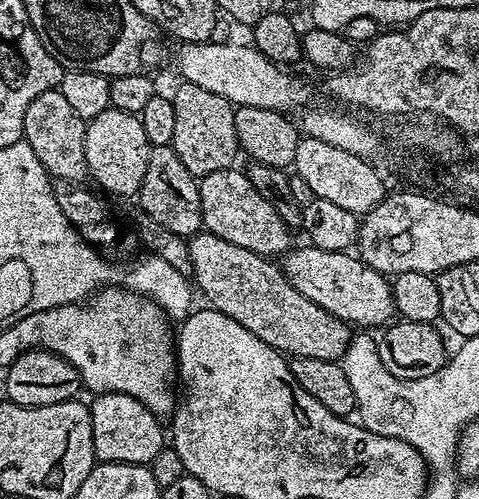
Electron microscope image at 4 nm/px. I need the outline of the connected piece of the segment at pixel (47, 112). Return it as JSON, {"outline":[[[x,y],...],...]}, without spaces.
{"outline":[[[58,89],[45,91],[45,95],[37,95],[33,103],[29,103],[29,111],[25,111],[25,127],[23,140],[32,147],[34,154],[44,165],[44,169],[52,178],[79,183],[82,177],[88,176],[85,163],[85,131],[86,124],[77,116],[72,105],[65,100]]]}

